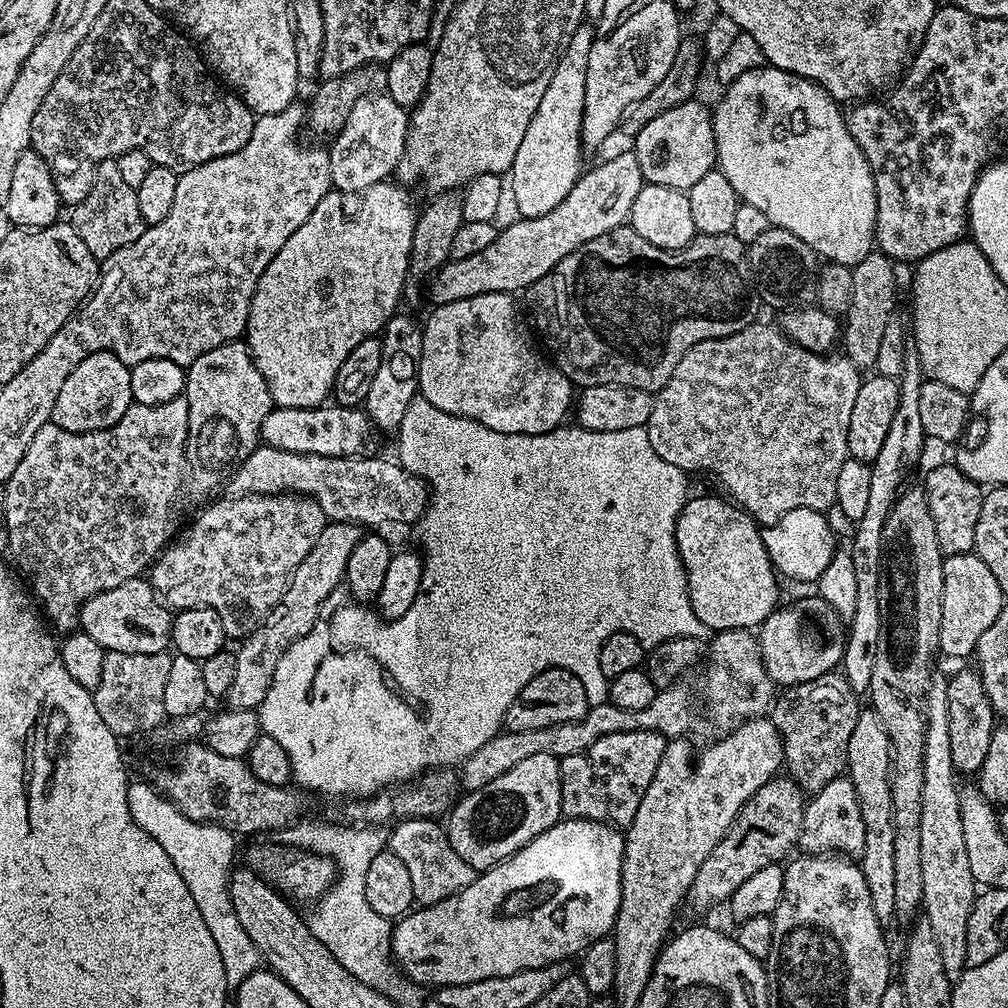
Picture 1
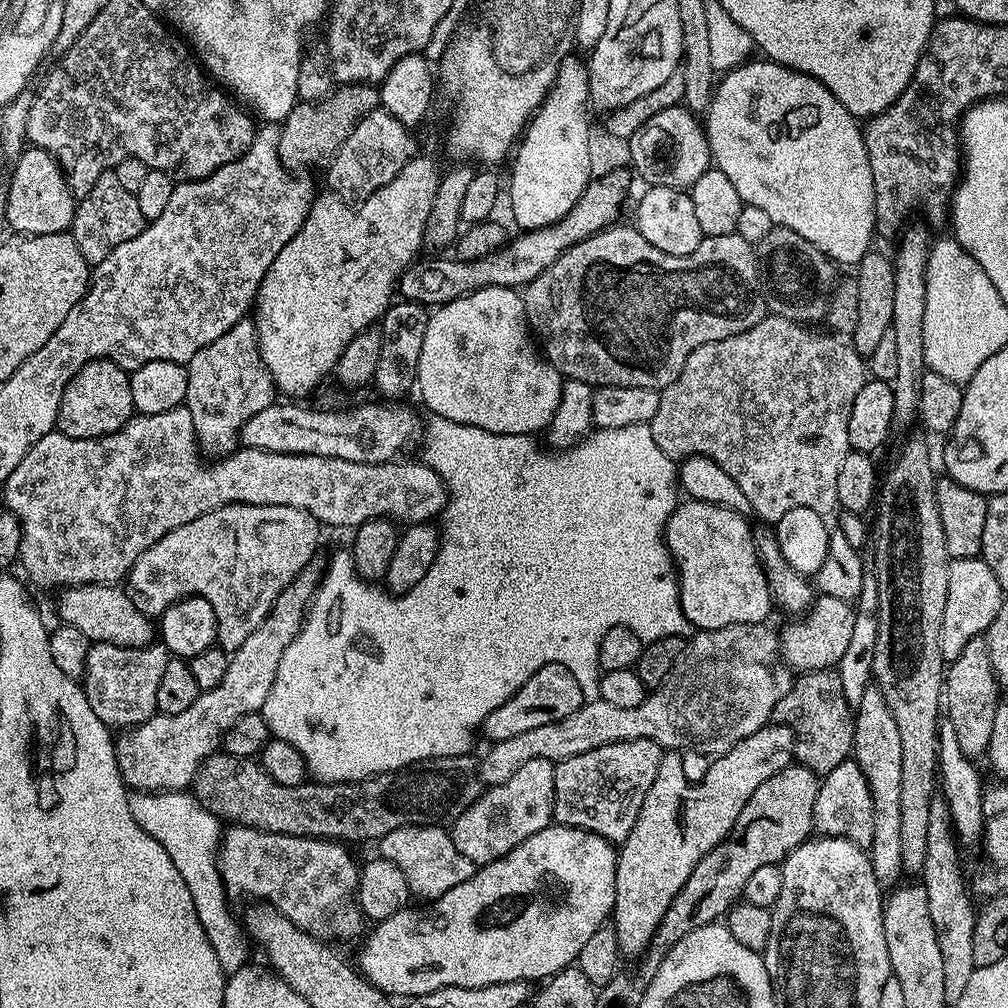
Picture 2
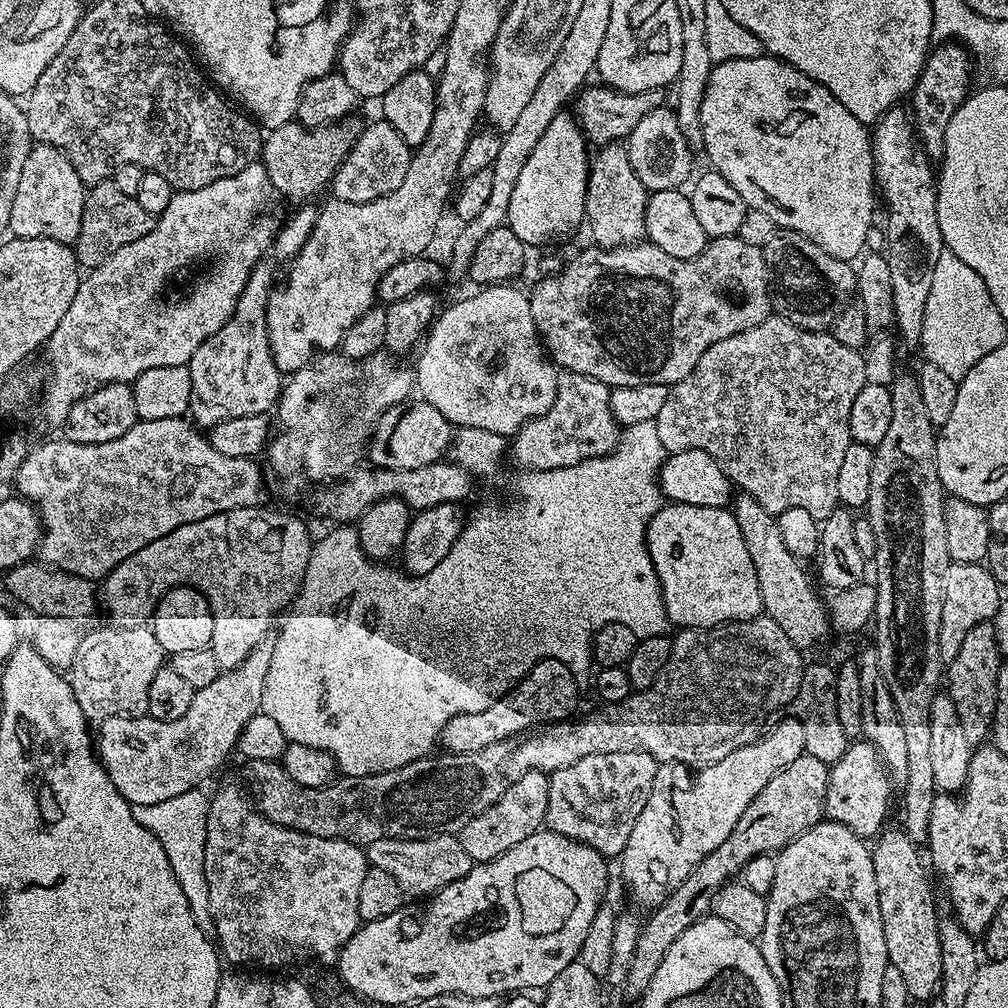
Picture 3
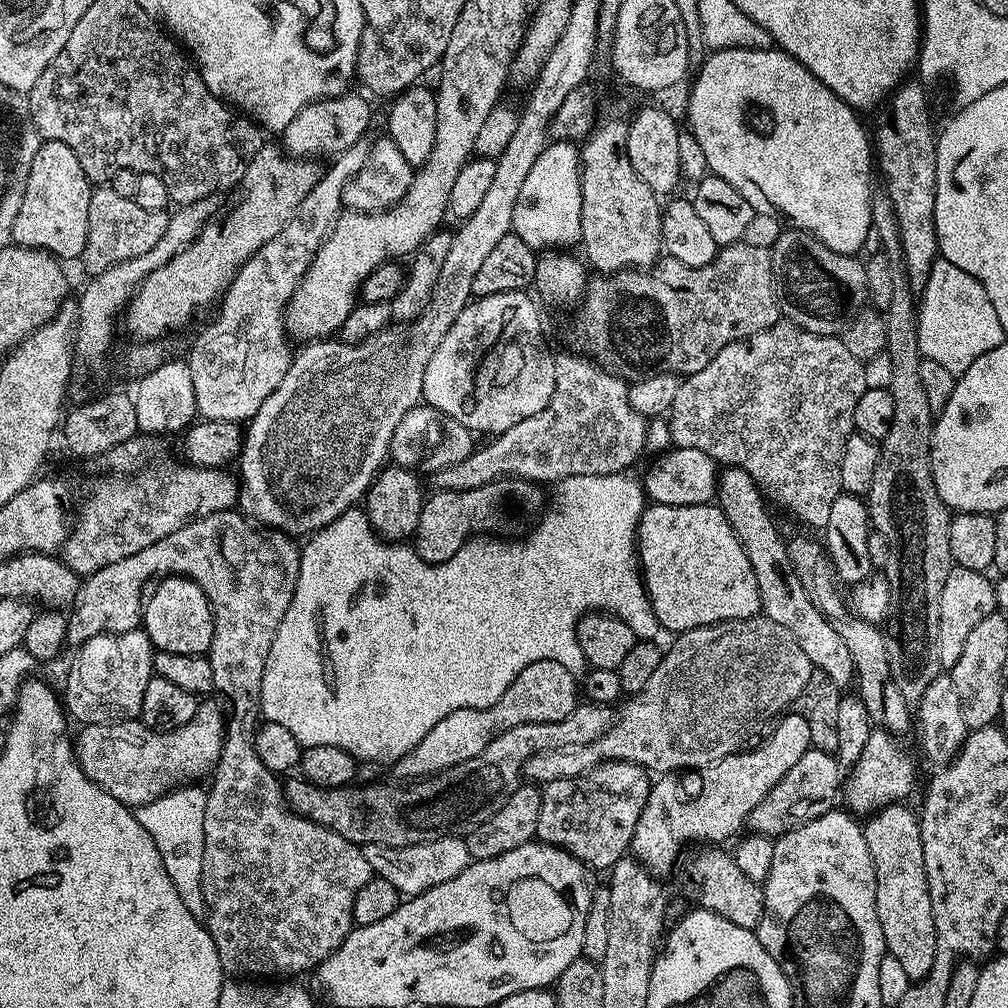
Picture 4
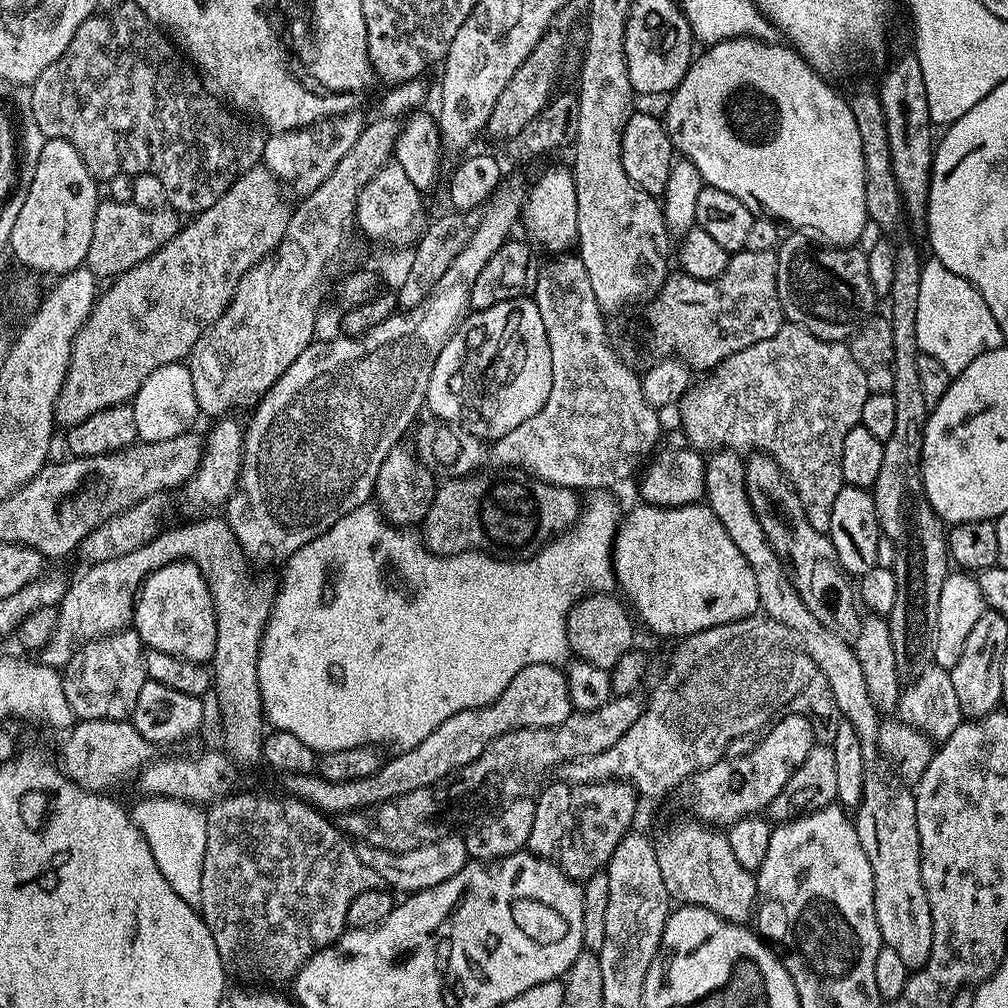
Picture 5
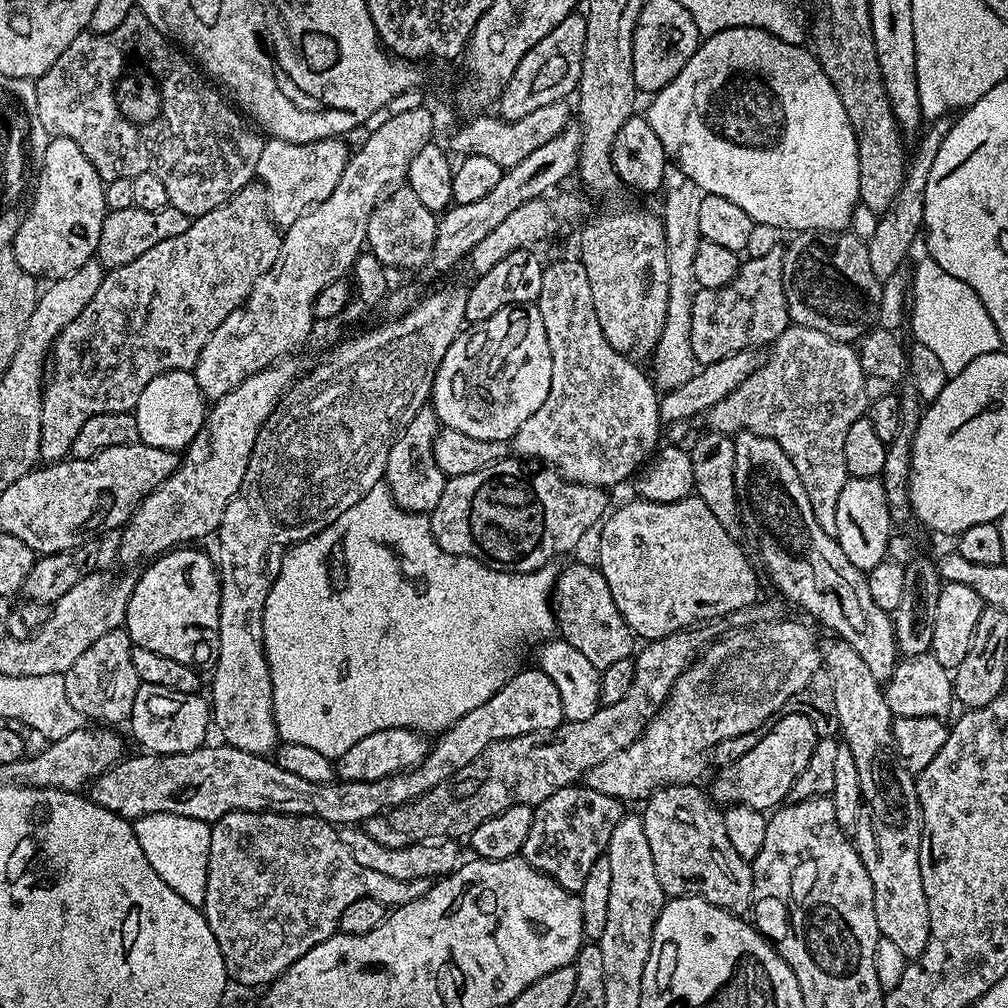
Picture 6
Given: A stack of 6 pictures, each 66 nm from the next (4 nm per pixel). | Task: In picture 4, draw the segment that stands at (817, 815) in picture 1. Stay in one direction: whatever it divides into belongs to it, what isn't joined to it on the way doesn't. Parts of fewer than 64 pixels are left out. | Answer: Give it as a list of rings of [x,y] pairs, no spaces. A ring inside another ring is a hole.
[[[873,727],[870,738],[866,738],[866,747],[862,749],[862,758],[852,765],[842,784],[842,800],[848,803],[849,813],[867,818],[888,804],[907,801],[916,784],[916,764],[911,754],[900,748],[900,743],[884,728]]]

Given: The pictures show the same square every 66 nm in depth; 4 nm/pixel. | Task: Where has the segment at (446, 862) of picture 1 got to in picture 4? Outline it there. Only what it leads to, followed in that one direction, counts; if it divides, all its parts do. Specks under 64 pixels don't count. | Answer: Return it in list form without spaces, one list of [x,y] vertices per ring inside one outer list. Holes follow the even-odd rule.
[[[447,836],[434,838],[434,842],[422,842],[414,846],[378,846],[377,844],[363,845],[362,851],[366,862],[370,862],[373,873],[394,886],[401,897],[417,896],[434,886],[442,886],[442,882],[450,882],[450,878],[458,878],[462,870],[472,863],[472,855],[468,842],[462,836]]]

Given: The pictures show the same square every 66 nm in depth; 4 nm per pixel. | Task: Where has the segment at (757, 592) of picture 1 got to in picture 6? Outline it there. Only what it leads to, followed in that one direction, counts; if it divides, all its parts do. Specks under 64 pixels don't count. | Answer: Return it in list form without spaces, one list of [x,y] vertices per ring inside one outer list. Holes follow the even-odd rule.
[[[691,494],[684,500],[665,504],[632,498],[629,504],[614,512],[599,529],[598,567],[606,578],[606,586],[610,586],[610,594],[614,594],[618,614],[622,614],[633,634],[639,639],[641,636],[641,641],[657,640],[701,622],[716,622],[712,620],[719,616],[726,618],[734,610],[757,603],[756,572],[747,554],[740,549],[741,541],[724,529],[722,522],[710,514],[710,506],[706,506],[699,496]]]

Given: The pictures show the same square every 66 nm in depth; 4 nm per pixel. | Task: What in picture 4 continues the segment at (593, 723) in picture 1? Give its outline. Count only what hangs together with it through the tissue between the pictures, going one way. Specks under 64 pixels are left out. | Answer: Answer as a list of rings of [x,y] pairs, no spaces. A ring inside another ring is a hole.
[[[763,614],[686,630],[673,640],[676,641],[666,648],[650,682],[646,682],[646,686],[629,699],[632,701],[618,712],[606,734],[594,742],[570,744],[534,754],[524,764],[523,779],[543,786],[562,778],[581,776],[611,760],[634,762],[652,774],[699,770],[717,764],[724,756],[731,756],[737,751],[743,745],[740,743],[763,720],[779,717],[785,710],[791,709],[814,671],[812,660],[806,658],[794,634]]]

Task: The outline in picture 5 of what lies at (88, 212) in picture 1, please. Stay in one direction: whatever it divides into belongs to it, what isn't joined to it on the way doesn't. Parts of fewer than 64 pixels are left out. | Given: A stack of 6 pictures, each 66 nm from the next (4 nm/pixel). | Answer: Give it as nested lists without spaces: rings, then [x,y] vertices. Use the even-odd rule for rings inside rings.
[[[104,198],[97,203],[94,214],[94,234],[90,237],[90,250],[86,266],[97,278],[115,278],[126,270],[138,266],[150,254],[154,254],[170,238],[174,238],[182,227],[181,213],[167,206],[158,210],[138,210],[132,203]]]

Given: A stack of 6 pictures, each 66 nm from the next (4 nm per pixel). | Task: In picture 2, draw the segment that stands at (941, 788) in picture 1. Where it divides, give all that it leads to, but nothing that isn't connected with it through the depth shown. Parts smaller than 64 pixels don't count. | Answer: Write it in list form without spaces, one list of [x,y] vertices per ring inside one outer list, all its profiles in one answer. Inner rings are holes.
[[[933,798],[930,802],[930,827],[926,833],[926,862],[922,883],[928,895],[930,922],[934,922],[934,938],[938,938],[938,951],[942,954],[946,1002],[950,1006],[955,1006],[958,998],[962,998],[970,982],[970,974],[974,974],[977,967],[974,962],[974,922],[977,909],[972,908],[973,897],[966,887],[966,876],[964,880],[964,872],[960,869],[960,852],[956,846],[958,847],[958,840],[954,835],[948,804],[942,798]]]

